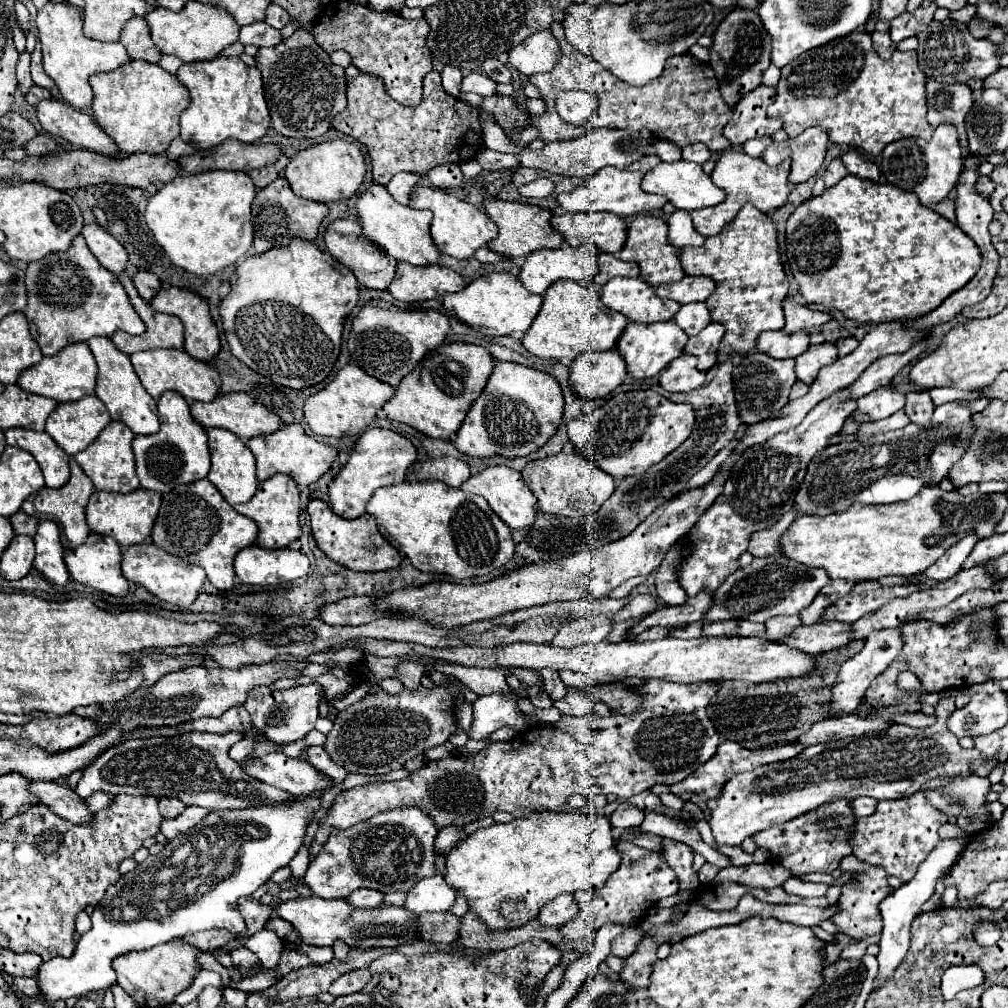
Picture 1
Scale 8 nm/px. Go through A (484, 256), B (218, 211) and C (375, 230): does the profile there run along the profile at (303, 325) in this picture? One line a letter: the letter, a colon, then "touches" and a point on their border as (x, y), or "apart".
A: apart
B: touches (244, 257)
C: apart

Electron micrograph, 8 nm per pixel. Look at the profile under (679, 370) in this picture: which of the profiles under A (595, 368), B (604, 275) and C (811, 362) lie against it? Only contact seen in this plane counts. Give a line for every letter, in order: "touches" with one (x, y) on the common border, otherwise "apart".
A: apart
B: apart
C: apart

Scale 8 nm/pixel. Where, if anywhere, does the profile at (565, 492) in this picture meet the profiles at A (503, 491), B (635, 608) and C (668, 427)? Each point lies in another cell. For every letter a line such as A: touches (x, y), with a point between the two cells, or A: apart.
A: touches (530, 490)
B: apart
C: touches (592, 463)

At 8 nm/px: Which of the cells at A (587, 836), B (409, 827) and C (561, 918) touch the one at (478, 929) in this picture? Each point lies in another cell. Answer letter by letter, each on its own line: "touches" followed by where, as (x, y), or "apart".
A: touches (498, 929)
B: apart
C: touches (546, 925)

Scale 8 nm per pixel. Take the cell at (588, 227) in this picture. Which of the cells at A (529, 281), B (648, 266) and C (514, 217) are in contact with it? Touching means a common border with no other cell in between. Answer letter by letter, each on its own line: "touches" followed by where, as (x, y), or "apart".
A: touches (583, 244)
B: touches (625, 238)
C: touches (557, 230)

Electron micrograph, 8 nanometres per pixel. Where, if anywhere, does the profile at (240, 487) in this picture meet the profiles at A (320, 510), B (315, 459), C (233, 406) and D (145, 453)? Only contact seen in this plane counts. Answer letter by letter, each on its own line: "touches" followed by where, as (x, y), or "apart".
A: apart
B: touches (254, 458)
C: touches (229, 431)
D: touches (208, 452)

